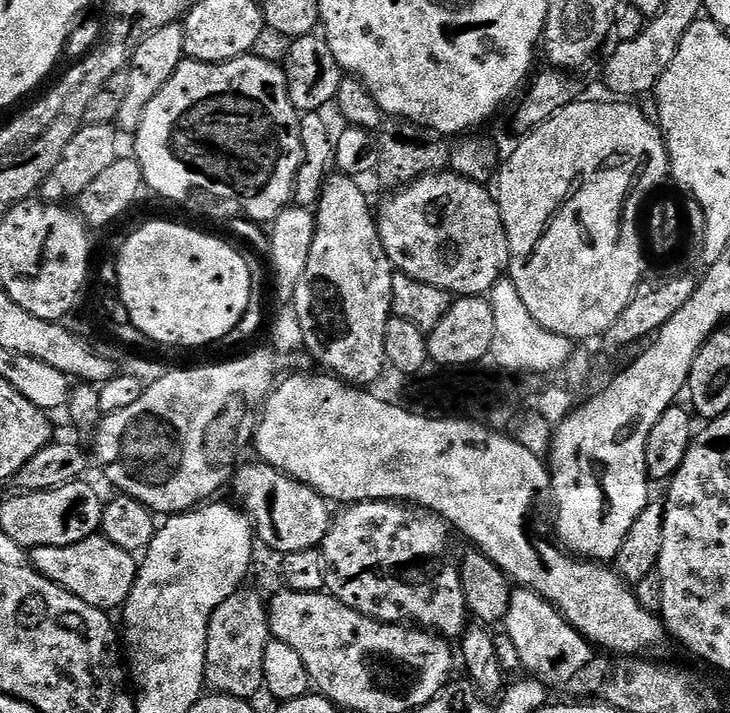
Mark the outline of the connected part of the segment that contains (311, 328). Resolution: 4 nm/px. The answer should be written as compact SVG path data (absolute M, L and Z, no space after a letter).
M332 174L325 179L324 189L320 191L320 201L317 202L314 209L316 229L314 230L313 245L310 246L309 261L306 262L306 268L297 284L294 305L299 325L302 326L303 347L324 367L321 369L327 370L349 386L372 386L368 384L374 383L383 372L386 372L386 322L392 316L392 273L394 269L391 262L388 261L388 255L380 241L380 231L376 228L377 217L374 215L374 208L368 205L363 190L355 183L357 181L353 177L343 174Z

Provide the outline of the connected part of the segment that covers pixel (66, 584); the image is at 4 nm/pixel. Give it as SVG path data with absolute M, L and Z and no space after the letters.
M102 534L88 536L82 542L74 542L74 546L38 546L31 549L30 559L38 574L82 598L82 602L105 610L119 609L127 602L138 565L133 553L114 546Z

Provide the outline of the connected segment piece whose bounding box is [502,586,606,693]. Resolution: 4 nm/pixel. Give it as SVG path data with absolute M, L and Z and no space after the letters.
M519 586L513 587L508 602L508 609L502 621L502 628L508 631L508 640L520 659L520 664L525 668L525 673L531 674L537 680L543 680L545 684L553 689L565 688L568 692L586 692L588 690L596 693L605 685L605 675L600 675L602 664L596 655L597 649L589 644L571 624L567 623L558 609L548 600L544 600L536 592Z

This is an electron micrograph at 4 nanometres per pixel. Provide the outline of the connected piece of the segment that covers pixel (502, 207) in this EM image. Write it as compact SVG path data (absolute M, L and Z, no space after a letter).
M577 98L574 103L568 104L561 110L557 116L550 118L547 124L543 124L540 128L534 132L529 132L527 136L523 137L519 141L520 145L513 150L512 153L507 153L506 159L500 165L500 171L494 181L494 195L496 197L496 205L498 210L502 214L502 222L504 223L504 229L508 235L508 267L506 269L507 275L514 282L514 286L518 286L518 298L522 298L522 302L526 302L526 310L530 310L530 314L534 314L534 318L542 326L546 326L546 330L550 330L554 334L562 334L567 336L569 340L573 342L588 342L591 336L596 338L603 337L605 330L613 324L618 318L618 314L622 314L622 310L626 310L626 306L630 302L630 298L636 292L636 287L640 285L644 272L644 260L646 261L646 252L642 247L642 232L638 227L637 217L632 216L632 212L628 209L628 196L632 196L636 192L636 184L660 184L665 179L666 181L670 176L670 165L668 162L668 147L664 145L664 133L660 131L659 127L650 119L640 108L635 108L635 103L632 102L612 102L616 104L603 104L600 100L584 100L585 98Z

